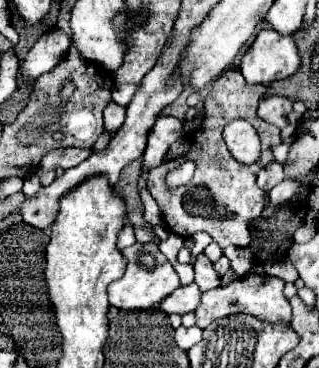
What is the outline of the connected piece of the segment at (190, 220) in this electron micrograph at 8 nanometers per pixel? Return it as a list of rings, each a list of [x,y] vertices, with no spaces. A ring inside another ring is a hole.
[[[225,70],[215,82],[211,92],[205,98],[205,118],[203,124],[197,132],[191,134],[189,142],[191,142],[191,150],[185,156],[179,156],[179,160],[183,162],[185,158],[195,160],[197,168],[195,168],[195,176],[189,184],[181,186],[179,192],[163,192],[163,164],[157,166],[155,170],[151,170],[147,186],[149,192],[155,200],[159,200],[159,208],[165,216],[165,222],[169,226],[169,230],[173,234],[179,234],[183,238],[193,236],[195,232],[209,232],[213,236],[213,240],[225,248],[225,246],[249,246],[251,242],[251,232],[249,232],[249,224],[261,216],[263,210],[263,190],[257,186],[257,174],[259,170],[263,170],[267,164],[275,162],[273,158],[273,148],[275,144],[281,144],[279,138],[279,128],[275,128],[273,124],[267,124],[265,120],[259,120],[257,116],[257,104],[267,91],[267,87],[262,84],[247,84],[243,80],[243,74],[239,70]],[[235,118],[245,118],[249,120],[255,130],[259,132],[261,138],[261,162],[257,166],[241,166],[237,162],[233,162],[231,152],[225,146],[225,140],[221,136],[223,128],[235,120]],[[213,214],[217,216],[225,216],[225,214],[235,214],[235,222],[219,222],[219,224],[211,224],[207,222],[207,218],[211,218]]]

